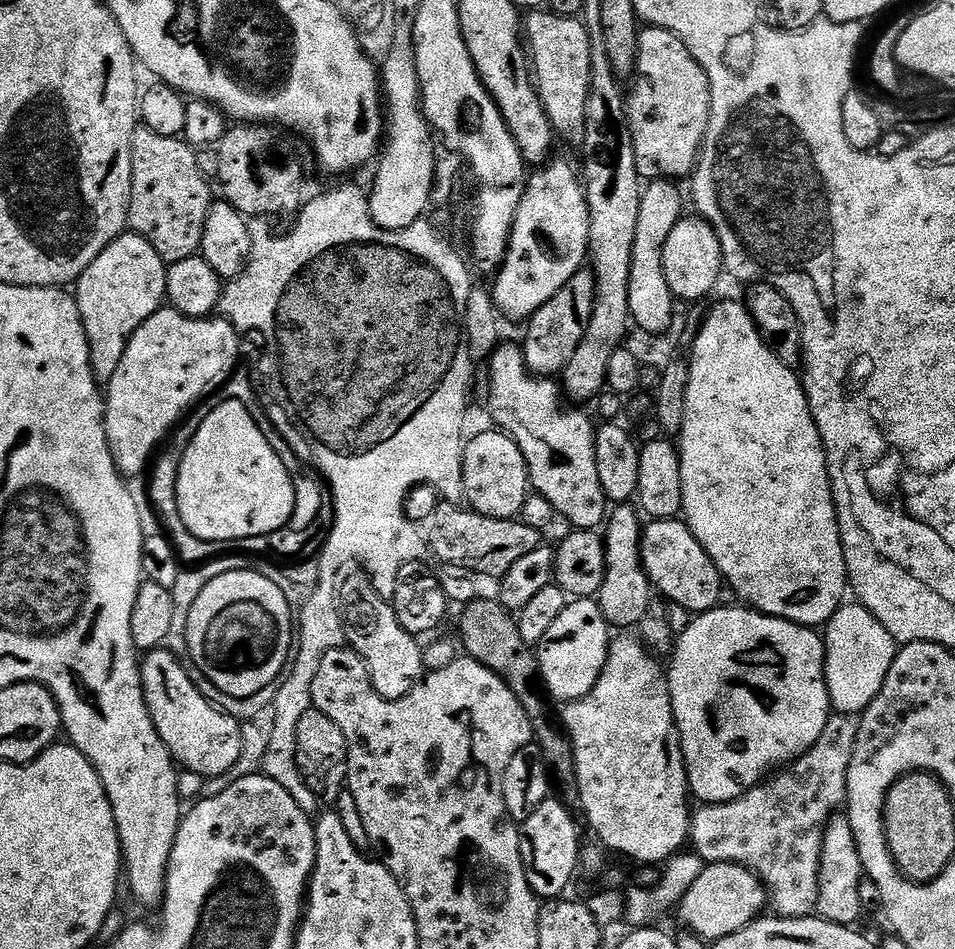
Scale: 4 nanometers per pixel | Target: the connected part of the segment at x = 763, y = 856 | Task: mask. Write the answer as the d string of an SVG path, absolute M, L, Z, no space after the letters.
M833 714L829 716L826 722L826 730L822 730L822 734L818 738L818 742L814 742L814 746L810 746L810 750L806 754L798 757L793 764L787 765L783 770L777 771L768 777L762 784L755 784L749 792L742 793L738 798L734 798L725 804L706 804L696 809L690 816L690 844L695 853L703 858L708 864L741 864L764 883L768 893L768 904L771 911L778 916L787 917L811 917L816 910L818 902L818 878L820 877L820 855L822 854L822 838L824 831L828 825L828 819L833 814L841 811L842 805L845 803L848 795L848 771L850 770L850 758L854 754L854 742L858 734L858 720L852 714Z

